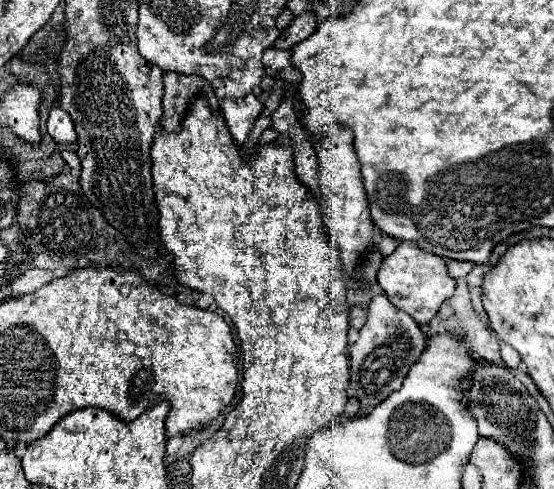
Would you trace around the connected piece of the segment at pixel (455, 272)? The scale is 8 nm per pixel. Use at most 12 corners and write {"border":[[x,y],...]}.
{"border":[[445,261],[453,279],[465,277],[473,269],[469,261]]}

